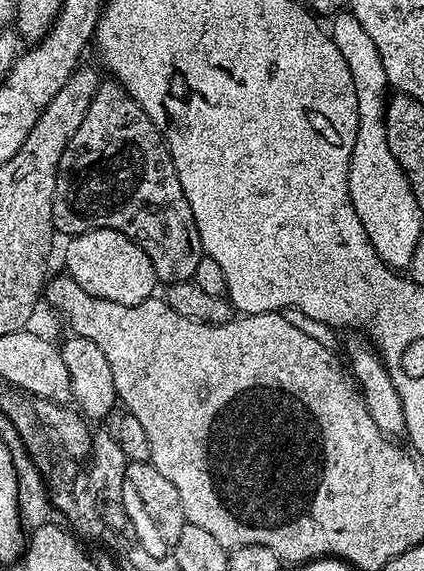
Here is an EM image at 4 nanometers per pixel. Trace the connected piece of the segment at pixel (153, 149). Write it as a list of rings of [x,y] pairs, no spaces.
[[[114,80],[100,81],[99,91],[96,92],[89,104],[89,112],[85,112],[85,120],[81,120],[81,128],[77,128],[77,132],[73,132],[73,140],[69,140],[69,144],[61,156],[57,168],[55,195],[53,196],[53,220],[56,231],[63,236],[84,234],[90,230],[116,230],[129,236],[133,240],[133,244],[137,244],[137,248],[141,248],[145,252],[145,256],[149,256],[149,260],[153,260],[156,279],[163,284],[192,281],[197,272],[197,264],[201,264],[201,260],[205,257],[201,236],[197,232],[197,224],[193,220],[193,208],[189,208],[189,200],[185,200],[185,192],[181,188],[181,180],[177,180],[175,175],[173,160],[167,150],[167,142],[163,138],[163,134],[155,127],[153,120],[149,120],[149,116],[145,116],[145,112],[137,104],[137,100],[133,100],[129,96],[129,92],[125,92],[122,84]]]

